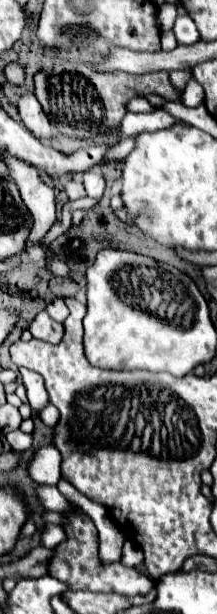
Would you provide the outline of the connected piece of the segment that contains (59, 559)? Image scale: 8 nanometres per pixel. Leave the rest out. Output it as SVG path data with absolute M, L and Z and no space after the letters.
M71 505L71 511L63 513L63 529L67 533L67 539L61 541L53 549L51 561L47 561L49 575L65 583L69 589L85 589L95 593L121 593L121 595L145 595L153 589L153 579L139 573L133 567L125 567L123 563L101 563L99 559L99 539L95 523L77 507Z

